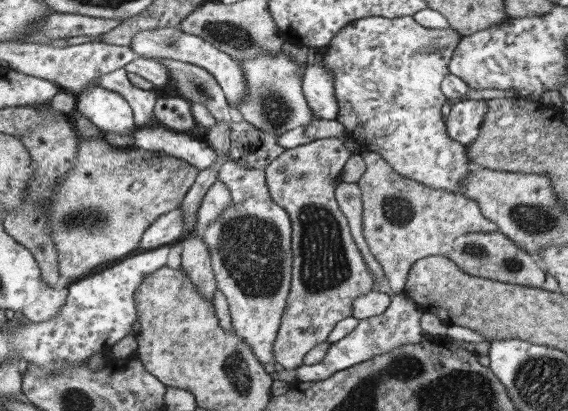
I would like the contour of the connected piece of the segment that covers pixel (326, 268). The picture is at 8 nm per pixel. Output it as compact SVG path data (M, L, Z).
M329 137L312 140L284 151L265 168L264 177L270 197L285 210L291 221L292 269L290 287L282 312L280 326L273 342L273 362L281 370L295 370L304 357L317 345L322 345L332 328L344 318L351 317L351 304L358 296L373 288L374 278L367 270L364 258L352 239L347 219L339 210L334 197L334 188L340 183L340 170L350 152L343 146L342 139Z

